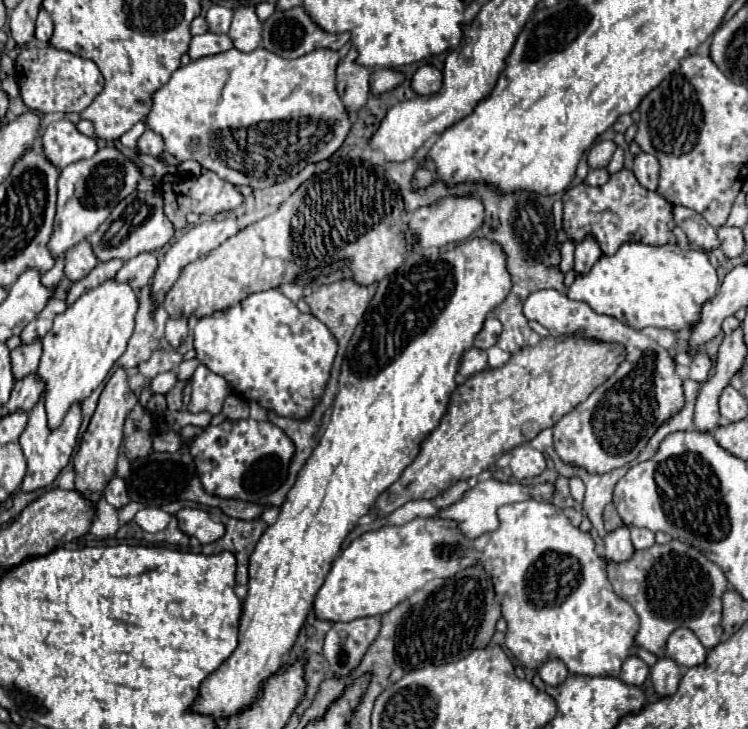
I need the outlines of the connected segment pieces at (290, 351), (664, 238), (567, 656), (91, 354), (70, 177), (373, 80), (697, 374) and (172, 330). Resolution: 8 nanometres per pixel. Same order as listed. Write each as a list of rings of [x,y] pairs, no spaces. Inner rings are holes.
[[[278,289],[258,291],[248,295],[234,307],[214,311],[210,317],[200,317],[194,327],[194,349],[196,357],[214,373],[222,375],[232,393],[246,401],[256,401],[264,409],[274,409],[284,417],[306,417],[328,381],[332,361],[336,357],[336,339],[328,333],[326,325],[320,325],[310,313],[304,315],[296,305],[284,297]]]
[[[628,169],[610,175],[610,179],[600,187],[592,187],[586,183],[570,187],[564,193],[562,201],[564,229],[568,231],[568,239],[574,239],[578,243],[580,237],[594,233],[600,241],[602,253],[616,253],[616,249],[624,241],[638,241],[648,245],[664,245],[670,241],[674,227],[672,205],[660,193],[644,189],[634,177],[634,173]]]
[[[532,499],[500,507],[498,517],[500,527],[478,539],[464,537],[460,531],[456,531],[456,523],[438,517],[414,519],[400,527],[384,525],[376,531],[360,535],[338,555],[324,585],[320,587],[314,601],[316,619],[336,623],[352,621],[356,617],[384,615],[400,601],[406,601],[410,595],[422,589],[430,579],[452,577],[466,567],[482,565],[492,575],[496,601],[500,601],[502,615],[508,623],[506,647],[524,667],[538,669],[544,661],[556,657],[566,663],[570,673],[584,673],[590,677],[618,677],[620,665],[632,649],[637,649],[637,655],[649,667],[656,663],[658,658],[654,654],[635,646],[634,638],[638,633],[636,611],[624,599],[614,595],[612,585],[604,573],[604,561],[600,555],[596,555],[590,533],[574,527],[562,509],[554,507],[552,503]]]
[[[106,281],[84,293],[60,317],[56,317],[50,335],[42,339],[44,351],[36,377],[44,383],[44,407],[48,427],[58,429],[68,409],[82,403],[108,375],[118,357],[126,351],[134,329],[138,295],[128,283]]]
[[[116,147],[98,149],[94,157],[72,163],[60,171],[58,177],[58,201],[56,201],[56,217],[54,231],[48,241],[48,249],[54,257],[54,267],[40,277],[44,287],[56,287],[64,277],[64,255],[68,249],[76,247],[90,233],[94,233],[110,215],[110,211],[132,191],[136,191],[136,183],[140,181],[138,167],[128,161]]]
[[[376,69],[370,73],[370,93],[372,95],[382,95],[386,91],[396,89],[404,81],[404,73],[394,71],[394,69]]]
[[[696,353],[692,357],[692,363],[690,363],[690,379],[698,381],[698,383],[704,383],[708,379],[708,373],[710,373],[710,367],[712,367],[712,361],[706,353]]]
[[[168,317],[164,337],[172,347],[180,347],[180,343],[188,335],[188,317]]]

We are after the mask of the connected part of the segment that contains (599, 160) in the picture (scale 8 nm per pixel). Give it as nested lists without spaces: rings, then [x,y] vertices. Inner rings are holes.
[[[596,141],[588,153],[588,165],[592,169],[596,167],[606,167],[610,163],[610,157],[616,149],[616,143],[614,141]]]

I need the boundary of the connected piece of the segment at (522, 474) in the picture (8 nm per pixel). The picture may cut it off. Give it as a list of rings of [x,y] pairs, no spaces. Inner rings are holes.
[[[520,445],[514,449],[514,455],[510,459],[510,469],[512,469],[514,479],[518,479],[518,481],[538,477],[546,469],[544,453],[538,449]]]

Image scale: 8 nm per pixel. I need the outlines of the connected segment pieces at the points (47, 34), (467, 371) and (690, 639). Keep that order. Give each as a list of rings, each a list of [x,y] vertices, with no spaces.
[[[40,9],[38,19],[36,19],[36,39],[48,43],[50,37],[52,37],[52,29],[54,29],[54,25],[52,25],[50,15],[44,13],[44,9]]]
[[[472,347],[472,349],[464,351],[460,367],[458,367],[458,373],[464,375],[464,377],[472,377],[474,373],[482,371],[484,365],[486,365],[486,351]]]
[[[680,627],[680,629],[672,631],[672,635],[668,637],[666,655],[672,657],[680,667],[688,669],[688,667],[704,663],[706,649],[700,645],[698,637],[690,629]]]

